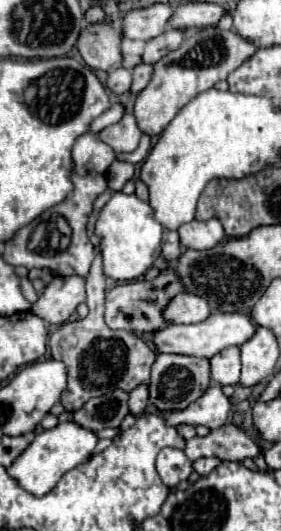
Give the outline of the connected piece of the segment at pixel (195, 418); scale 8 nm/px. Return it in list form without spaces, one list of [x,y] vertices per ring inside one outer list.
[[[210,384],[208,390],[196,402],[192,402],[192,406],[188,406],[186,410],[172,412],[166,418],[166,424],[170,424],[170,426],[178,426],[178,424],[200,426],[202,424],[202,426],[208,426],[210,430],[214,430],[214,428],[220,428],[226,424],[230,408],[232,408],[232,404],[230,404],[228,396],[222,392],[222,386]]]

